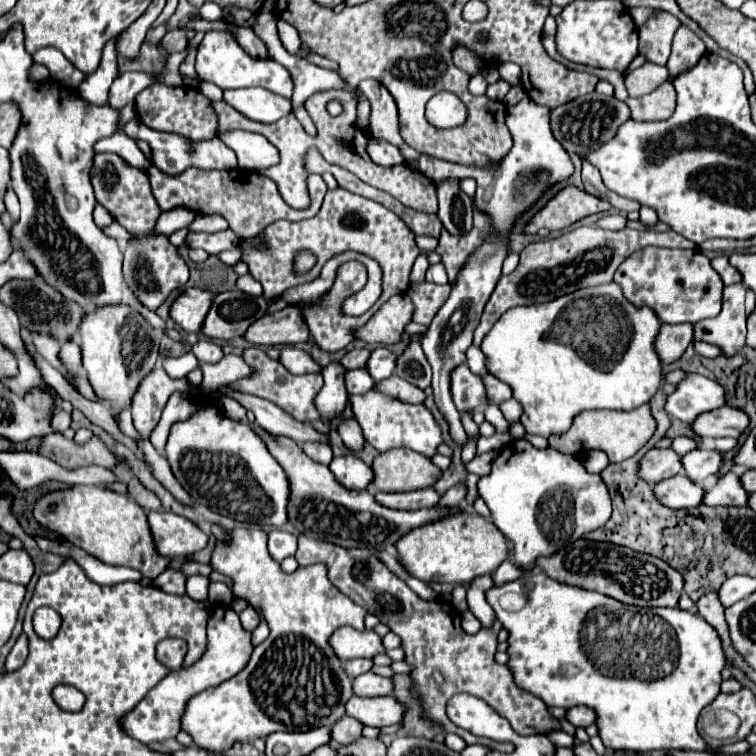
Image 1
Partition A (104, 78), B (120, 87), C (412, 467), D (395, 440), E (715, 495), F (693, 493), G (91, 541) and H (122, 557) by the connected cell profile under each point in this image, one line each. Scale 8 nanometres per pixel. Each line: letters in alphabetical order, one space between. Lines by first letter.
A
B
C
D
E
F
G H

